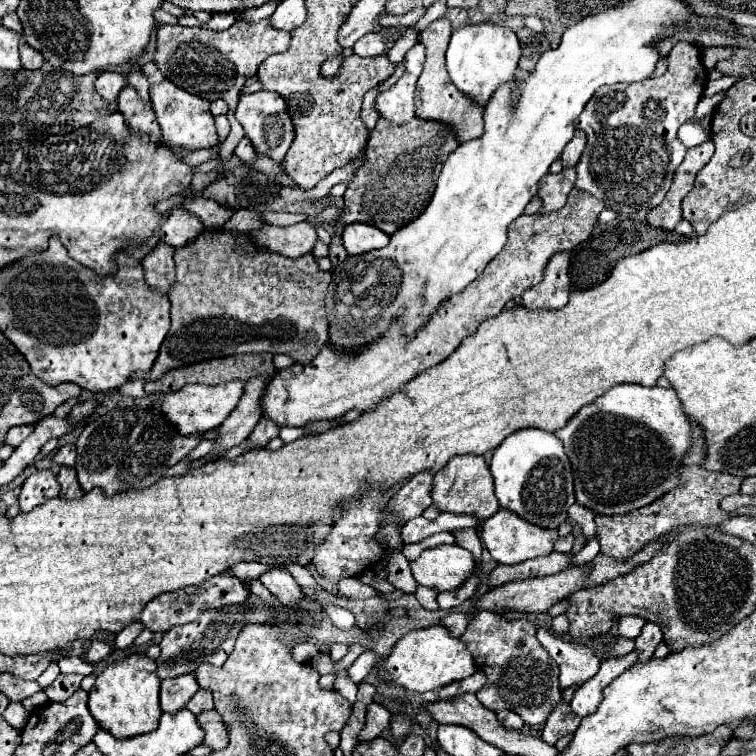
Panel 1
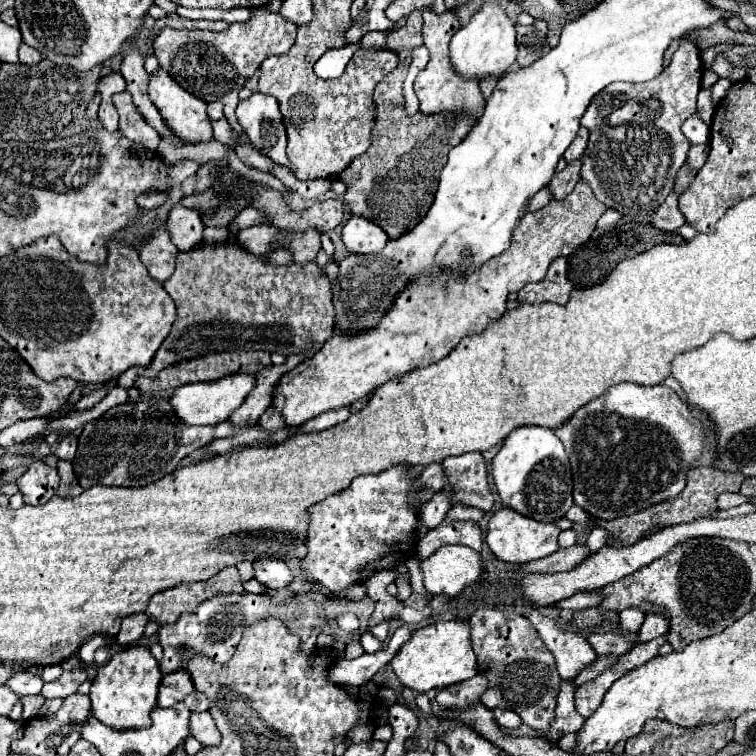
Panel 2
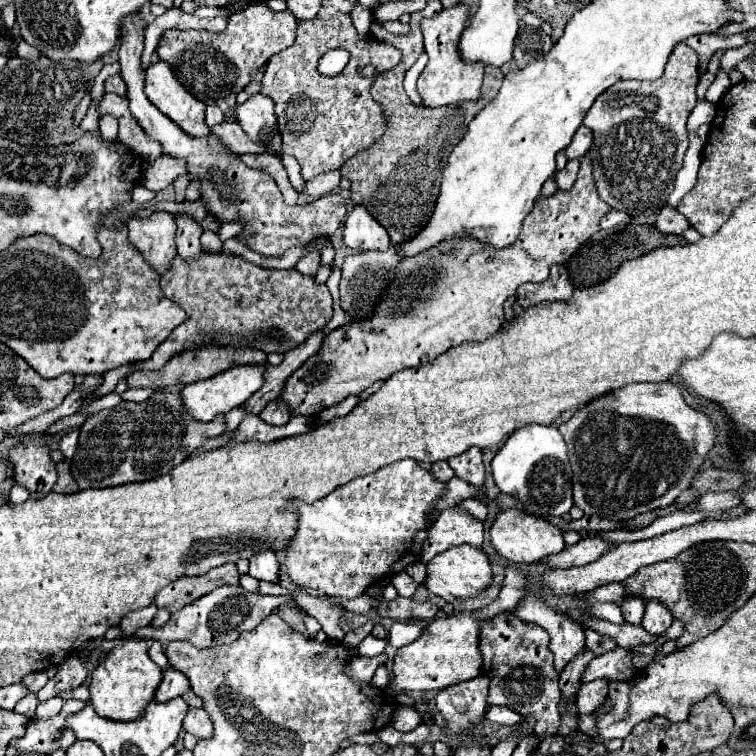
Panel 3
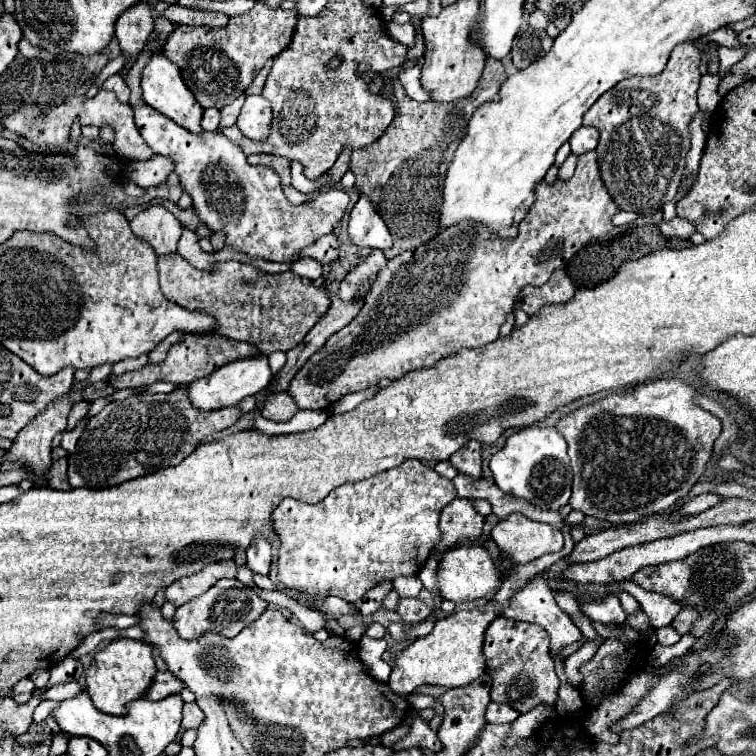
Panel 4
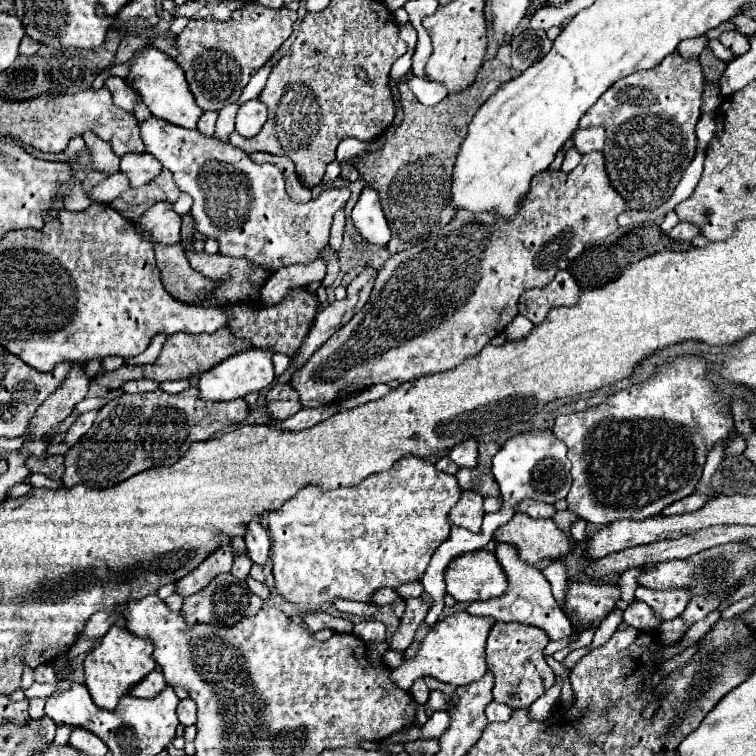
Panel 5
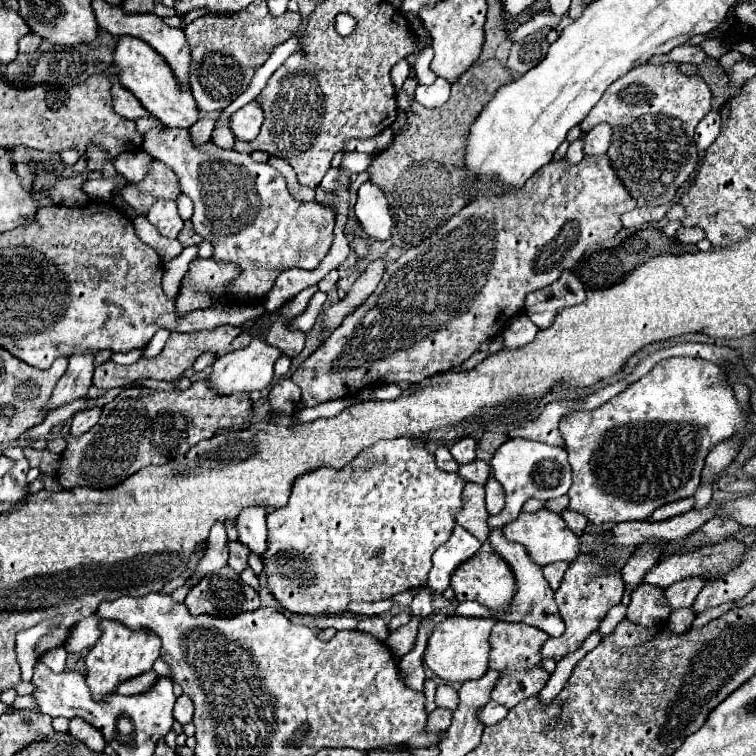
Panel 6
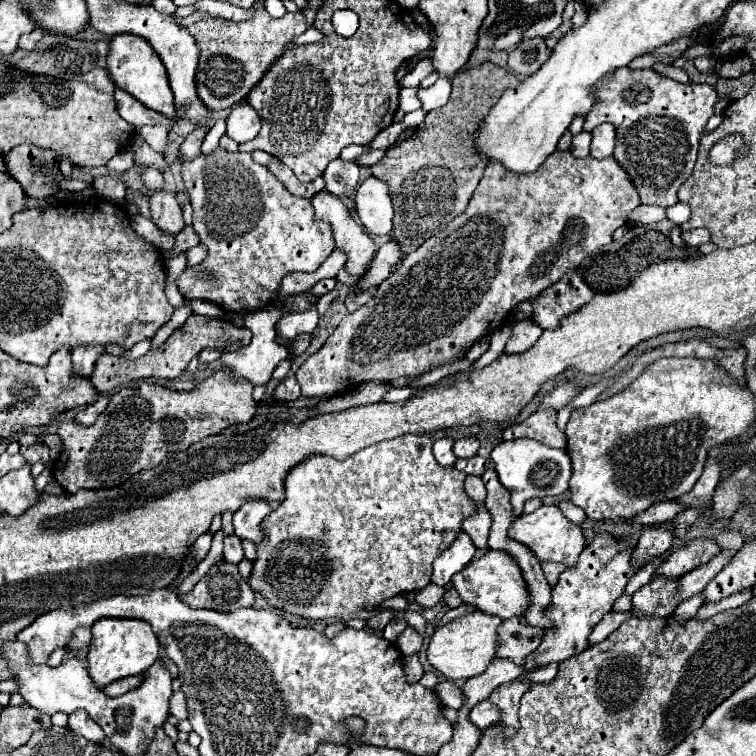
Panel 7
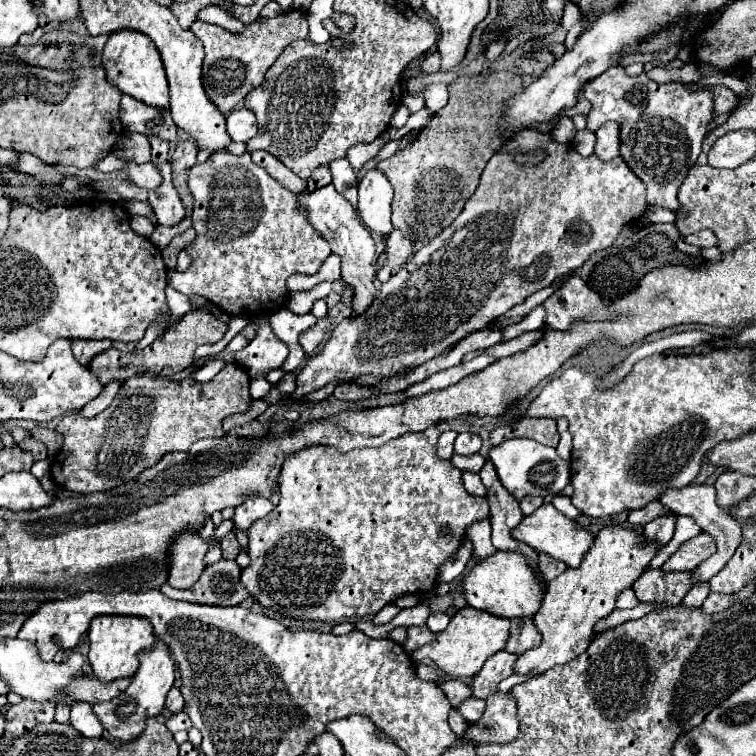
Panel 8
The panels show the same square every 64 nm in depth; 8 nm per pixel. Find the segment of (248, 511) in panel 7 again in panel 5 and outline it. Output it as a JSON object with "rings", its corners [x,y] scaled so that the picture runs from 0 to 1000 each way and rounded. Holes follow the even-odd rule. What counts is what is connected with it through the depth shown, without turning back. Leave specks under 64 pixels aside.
{"rings":[[[333,688],[333,693],[328,693],[328,704],[323,714],[328,725],[328,738],[333,741],[333,746],[341,746],[349,751],[352,743],[357,741],[357,714],[344,688]]]}

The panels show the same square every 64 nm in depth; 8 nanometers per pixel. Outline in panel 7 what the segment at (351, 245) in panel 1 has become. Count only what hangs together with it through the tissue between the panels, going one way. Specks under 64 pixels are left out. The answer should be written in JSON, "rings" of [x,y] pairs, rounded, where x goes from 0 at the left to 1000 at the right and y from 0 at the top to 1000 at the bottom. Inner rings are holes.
{"rings":[[[495,233],[481,238],[474,246],[468,265],[471,265],[471,283],[481,296],[481,302],[487,304],[487,310],[495,312],[516,310],[521,275],[513,257],[513,246],[505,238]]]}

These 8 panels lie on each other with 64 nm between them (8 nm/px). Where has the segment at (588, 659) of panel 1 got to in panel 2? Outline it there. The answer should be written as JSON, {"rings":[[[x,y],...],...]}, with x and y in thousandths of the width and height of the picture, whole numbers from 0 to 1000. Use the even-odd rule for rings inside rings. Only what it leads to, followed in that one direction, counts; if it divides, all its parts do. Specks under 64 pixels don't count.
{"rings":[[[701,810],[698,820],[709,831],[722,857],[733,865],[743,899],[759,899],[791,870],[786,857],[765,836],[751,833],[751,828],[728,820],[714,810]]]}

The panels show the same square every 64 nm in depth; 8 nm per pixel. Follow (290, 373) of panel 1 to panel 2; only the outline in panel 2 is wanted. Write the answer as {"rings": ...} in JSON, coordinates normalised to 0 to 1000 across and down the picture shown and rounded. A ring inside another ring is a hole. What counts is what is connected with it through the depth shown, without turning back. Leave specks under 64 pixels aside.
{"rings":[[[765,241],[746,265],[730,265],[717,278],[698,280],[683,296],[675,325],[635,357],[616,365],[614,373],[593,370],[590,365],[582,370],[558,365],[524,394],[521,407],[505,421],[500,434],[479,439],[476,444],[452,444],[450,439],[442,439],[415,474],[397,479],[368,503],[360,521],[360,537],[370,548],[378,545],[381,563],[397,563],[426,545],[487,526],[500,511],[519,500],[529,500],[550,487],[585,476],[614,444],[632,442],[648,426],[656,426],[669,413],[669,394],[675,389],[693,381],[693,376],[714,373],[733,341],[754,339],[772,323],[799,278],[802,272],[788,265],[778,243]]]}

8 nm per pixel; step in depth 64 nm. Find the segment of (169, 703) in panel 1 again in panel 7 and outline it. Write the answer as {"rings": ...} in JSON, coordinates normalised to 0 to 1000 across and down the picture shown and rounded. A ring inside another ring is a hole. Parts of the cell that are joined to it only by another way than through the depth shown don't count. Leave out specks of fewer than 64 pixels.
{"rings":[[[190,892],[153,899],[153,902],[148,902],[143,910],[138,910],[138,915],[140,915],[143,921],[159,921],[159,918],[167,918],[167,915],[172,915],[175,910],[185,907],[185,899],[190,899]]]}

